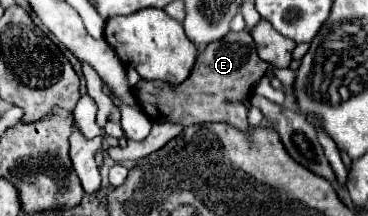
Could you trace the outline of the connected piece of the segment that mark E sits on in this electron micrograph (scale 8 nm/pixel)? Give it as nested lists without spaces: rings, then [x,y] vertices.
[[[229,32],[225,38],[207,44],[195,62],[191,76],[181,86],[169,86],[167,82],[141,80],[133,92],[151,118],[151,122],[177,122],[181,126],[201,122],[227,122],[241,130],[247,130],[247,110],[241,100],[249,96],[251,84],[267,72],[269,64],[257,56],[253,38],[249,32]]]

